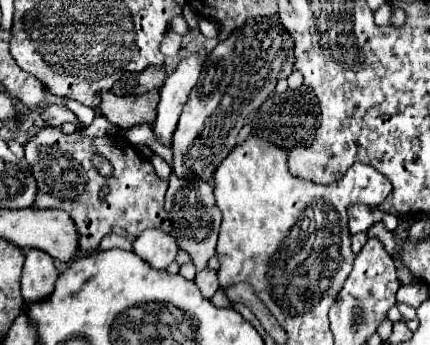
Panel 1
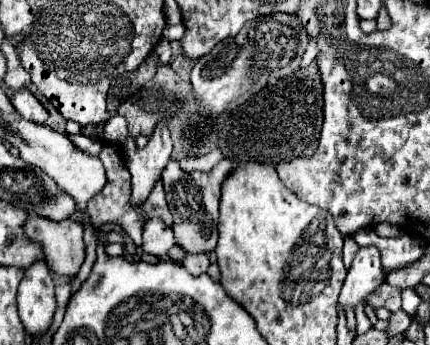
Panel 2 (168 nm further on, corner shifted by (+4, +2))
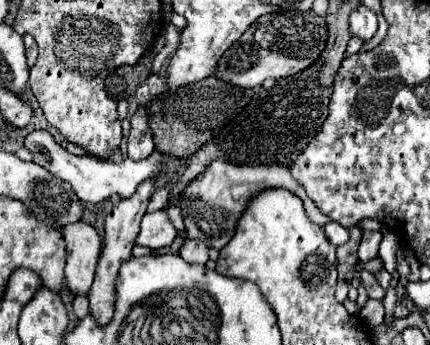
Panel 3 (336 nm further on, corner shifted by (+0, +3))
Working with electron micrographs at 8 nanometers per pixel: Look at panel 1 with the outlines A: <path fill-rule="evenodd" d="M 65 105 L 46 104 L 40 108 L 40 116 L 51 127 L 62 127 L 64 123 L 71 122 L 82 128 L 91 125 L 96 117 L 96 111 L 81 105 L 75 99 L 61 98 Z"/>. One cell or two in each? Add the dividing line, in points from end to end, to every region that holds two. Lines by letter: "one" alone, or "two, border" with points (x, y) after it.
A: two, border (63, 105), (77, 118), (79, 126)

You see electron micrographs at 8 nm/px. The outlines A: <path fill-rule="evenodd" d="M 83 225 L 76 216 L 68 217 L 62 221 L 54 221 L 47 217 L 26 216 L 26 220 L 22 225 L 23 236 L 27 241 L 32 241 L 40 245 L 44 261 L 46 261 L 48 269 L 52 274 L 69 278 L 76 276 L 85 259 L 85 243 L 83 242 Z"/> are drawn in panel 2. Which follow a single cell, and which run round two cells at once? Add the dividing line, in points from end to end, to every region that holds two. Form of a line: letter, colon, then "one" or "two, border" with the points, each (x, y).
A: one

